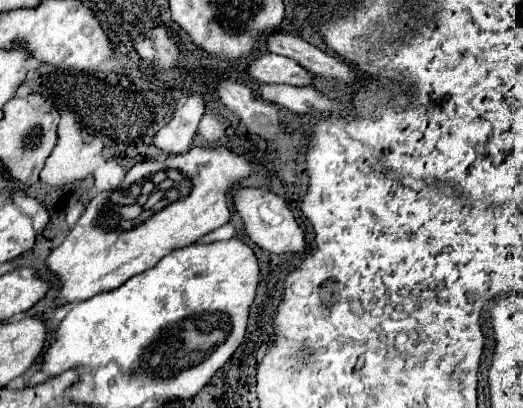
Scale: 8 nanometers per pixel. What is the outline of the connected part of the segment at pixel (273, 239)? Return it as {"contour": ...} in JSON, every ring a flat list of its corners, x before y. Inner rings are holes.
{"contour":[[238,188,232,196,234,208,242,218,242,224,246,228,246,234,254,244,260,248,274,252,274,254,286,254,286,252,302,252,304,250,304,234,300,226,296,224,293,213,287,202,281,196,260,190,260,188]]}

